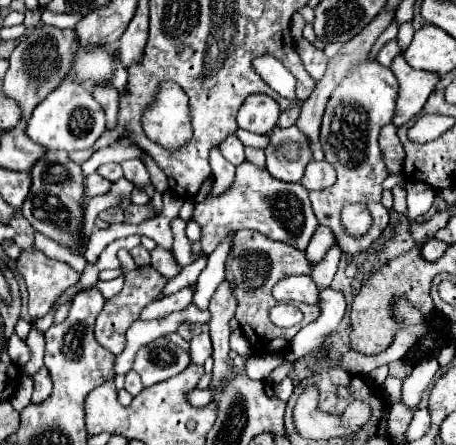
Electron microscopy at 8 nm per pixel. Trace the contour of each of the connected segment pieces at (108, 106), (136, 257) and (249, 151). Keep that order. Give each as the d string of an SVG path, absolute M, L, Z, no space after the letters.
M107 83L107 85L95 85L93 87L93 97L105 109L107 125L113 127L117 123L117 89L111 83Z
M137 245L131 249L131 257L139 267L147 267L149 265L149 251L143 245Z
M250 146L245 147L246 160L259 167L265 167L266 157L261 149L255 149Z

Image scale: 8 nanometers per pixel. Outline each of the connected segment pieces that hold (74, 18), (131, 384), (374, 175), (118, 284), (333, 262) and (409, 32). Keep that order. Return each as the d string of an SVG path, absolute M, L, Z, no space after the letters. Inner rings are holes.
M45 9L41 19L44 24L52 25L57 28L66 29L66 28L74 28L74 25L77 24L83 17L77 13L75 14L67 14L67 13L53 13L48 9Z
M129 371L129 373L125 375L125 389L127 389L131 395L139 395L139 393L141 393L143 383L141 383L141 379L139 379L139 375L137 375L135 371Z
M365 59L345 75L345 79L331 93L329 103L325 107L321 123L321 147L325 153L325 161L329 161L337 171L337 181L329 189L311 191L309 197L319 223L333 229L337 245L349 255L367 251L389 223L389 211L381 205L381 193L383 193L381 183L389 173L385 169L377 137L381 127L393 119L395 101L397 101L397 79L391 73L391 69L381 67L375 59ZM347 203L361 203L373 215L373 223L363 237L349 237L341 227L341 209Z
M117 277L113 281L101 281L101 279L97 279L97 283L93 287L99 289L105 299L109 299L109 297L113 297L117 293L117 289L123 289L123 277Z
M335 245L327 255L325 259L313 267L313 271L309 273L311 279L317 283L319 289L327 289L333 281L333 275L337 271L337 265L339 265L339 257L341 257L341 249Z
M407 21L407 23L403 23L403 25L399 27L399 35L397 35L397 41L399 41L401 49L405 49L405 47L407 47L407 43L409 43L409 41L411 41L411 37L413 37L413 33L415 33L415 29L413 29L411 21Z

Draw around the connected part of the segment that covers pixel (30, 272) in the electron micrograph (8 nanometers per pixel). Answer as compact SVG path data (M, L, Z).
M25 251L17 261L17 271L27 285L27 309L31 319L45 317L65 289L79 283L81 275L63 263L45 257L41 251Z

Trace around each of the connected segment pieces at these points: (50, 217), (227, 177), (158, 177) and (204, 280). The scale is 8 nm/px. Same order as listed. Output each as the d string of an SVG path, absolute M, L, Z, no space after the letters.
M47 149L45 159L37 159L37 163L33 165L33 171L29 173L31 173L31 189L21 207L23 217L35 227L35 231L69 247L73 253L83 255L85 245L79 243L79 227L83 217L81 199L83 199L85 177L81 173L81 167L67 157L67 151Z
M219 147L211 149L211 169L215 175L215 183L209 191L209 195L221 195L221 191L229 189L233 183L233 175L235 175L235 167L223 159Z
M143 155L143 163L145 163L147 171L149 171L149 179L155 185L155 189L159 193L165 193L167 191L167 175L159 169L159 165L151 159L151 155Z
M235 233L227 235L219 245L217 249L209 255L209 261L207 261L207 267L203 269L203 273L199 275L197 279L197 293L193 297L193 303L201 309L207 309L207 303L211 299L211 295L215 293L215 287L219 287L223 281L225 281L225 259L229 255L229 249L231 249L231 241L233 241Z

